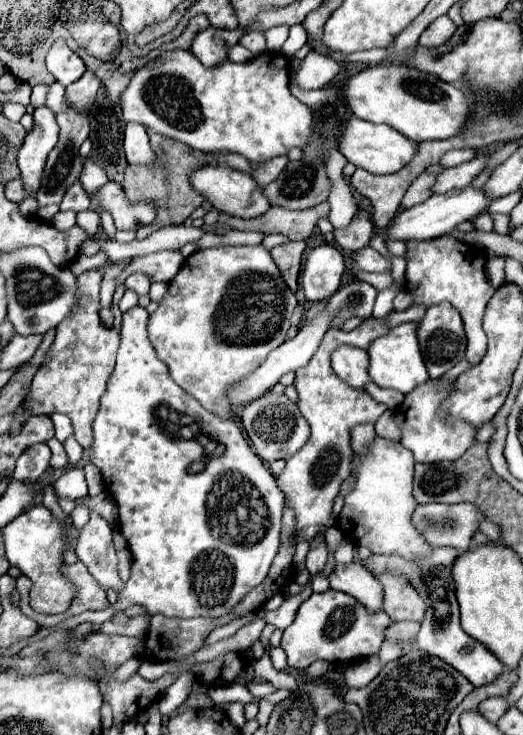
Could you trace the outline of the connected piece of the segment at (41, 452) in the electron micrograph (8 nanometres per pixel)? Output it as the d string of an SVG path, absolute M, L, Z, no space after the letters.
M32 444L26 448L14 468L14 480L36 480L50 466L50 448L46 444Z

